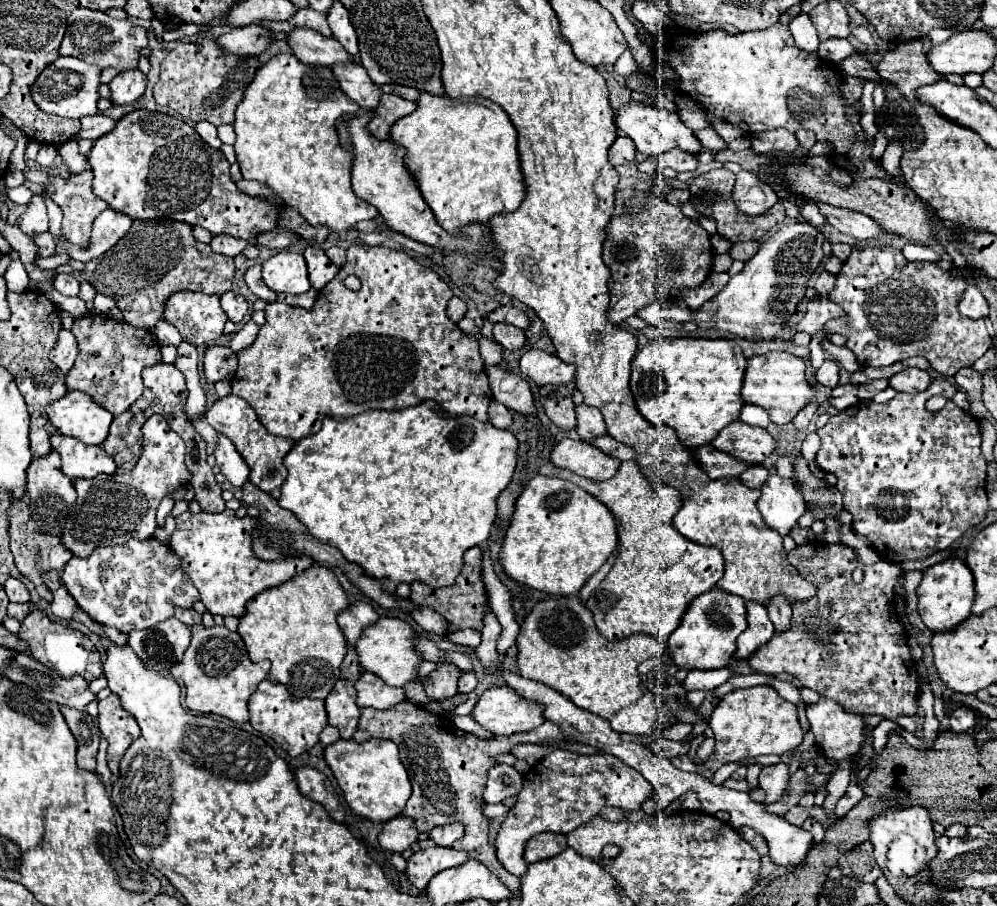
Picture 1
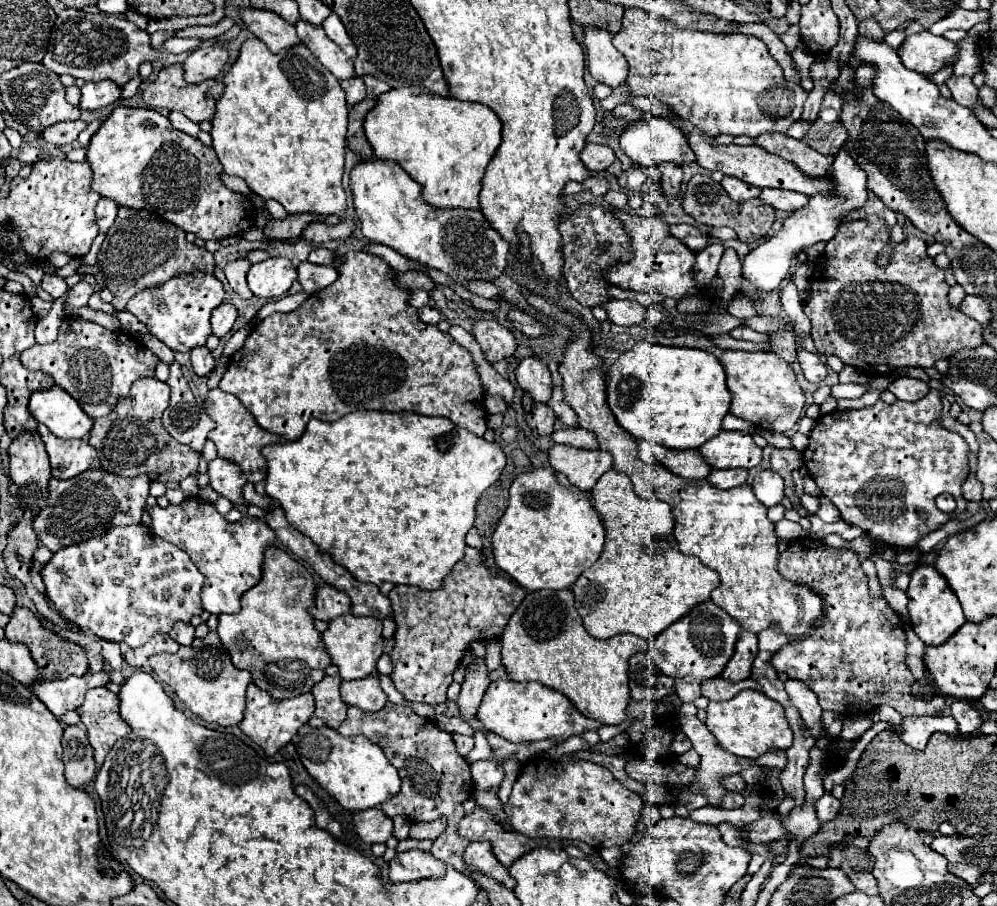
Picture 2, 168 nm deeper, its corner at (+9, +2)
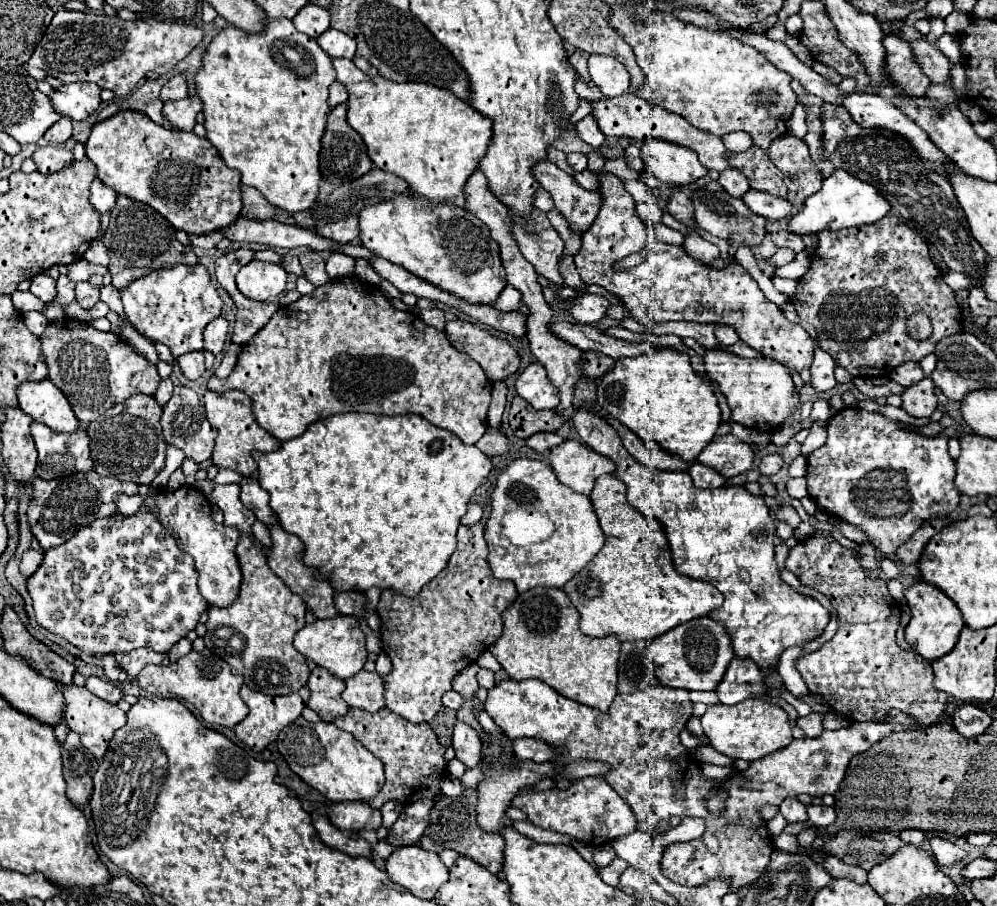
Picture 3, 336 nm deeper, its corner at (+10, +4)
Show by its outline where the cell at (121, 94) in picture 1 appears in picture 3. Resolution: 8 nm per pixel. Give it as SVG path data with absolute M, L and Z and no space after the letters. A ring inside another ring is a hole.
M74 82L54 88L48 98L58 114L68 116L72 122L80 122L100 106L100 88L96 84Z

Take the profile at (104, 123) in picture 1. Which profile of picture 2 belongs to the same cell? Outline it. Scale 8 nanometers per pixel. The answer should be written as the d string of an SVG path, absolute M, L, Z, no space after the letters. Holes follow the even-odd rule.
M69 120L69 122L59 122L59 124L51 124L51 128L47 128L43 132L45 142L55 144L55 146L67 146L73 144L79 136L81 130L85 130L87 122L83 120Z

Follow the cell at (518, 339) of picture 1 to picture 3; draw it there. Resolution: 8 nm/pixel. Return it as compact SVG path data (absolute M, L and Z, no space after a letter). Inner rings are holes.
M462 320L446 322L444 334L448 342L454 348L458 348L458 352L468 354L472 360L476 360L482 366L490 382L506 380L520 366L516 350L506 340L494 338L490 336L490 332L480 330L468 322Z

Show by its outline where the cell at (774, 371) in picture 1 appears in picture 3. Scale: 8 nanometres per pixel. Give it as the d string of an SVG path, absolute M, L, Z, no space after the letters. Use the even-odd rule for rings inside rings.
M708 350L704 354L704 366L712 382L718 384L730 406L730 420L760 432L774 432L788 416L792 416L800 404L792 374L786 366L770 358L738 358L730 352Z

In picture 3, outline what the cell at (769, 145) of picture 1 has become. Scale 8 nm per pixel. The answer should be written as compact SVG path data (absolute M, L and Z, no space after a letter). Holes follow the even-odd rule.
M784 134L770 144L768 156L782 170L784 182L788 186L788 202L794 208L800 208L802 202L810 198L810 194L820 190L822 176L810 158L808 146L802 140Z

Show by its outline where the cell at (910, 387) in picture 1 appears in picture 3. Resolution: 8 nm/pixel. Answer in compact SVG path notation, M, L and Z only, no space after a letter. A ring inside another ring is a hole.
M924 378L922 382L906 388L902 394L902 408L914 418L930 418L936 406L938 402L930 378Z

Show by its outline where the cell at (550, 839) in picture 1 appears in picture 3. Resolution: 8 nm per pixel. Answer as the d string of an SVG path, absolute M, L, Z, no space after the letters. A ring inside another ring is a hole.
M442 796L434 802L430 814L430 822L418 842L420 848L430 850L430 852L442 852L442 850L454 850L460 856L466 856L474 862L478 862L482 868L490 870L492 874L498 874L502 870L504 862L504 838L498 834L488 834L484 832L478 822L476 822L476 810L474 804L470 804L464 796L460 798L448 798Z

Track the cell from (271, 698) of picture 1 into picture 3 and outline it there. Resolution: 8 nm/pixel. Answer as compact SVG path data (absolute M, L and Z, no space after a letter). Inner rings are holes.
M242 686L240 696L246 702L246 706L250 708L250 714L234 728L234 732L236 732L238 740L242 740L248 748L260 752L266 748L266 744L270 744L278 738L278 732L282 728L286 728L290 722L294 722L300 716L300 712L306 708L306 702L310 698L310 688L302 686L302 690L288 694L288 696L266 696L266 694L250 690L248 686Z

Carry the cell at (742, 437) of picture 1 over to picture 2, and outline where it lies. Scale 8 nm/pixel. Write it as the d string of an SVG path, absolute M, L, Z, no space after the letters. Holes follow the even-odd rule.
M721 430L715 438L699 448L711 468L755 468L763 460L763 450L753 442L751 434L737 430Z

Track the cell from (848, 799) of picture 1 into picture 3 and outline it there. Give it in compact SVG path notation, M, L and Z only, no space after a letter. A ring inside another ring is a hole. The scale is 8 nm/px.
M808 806L808 820L812 820L816 826L824 828L836 820L836 812L830 806Z

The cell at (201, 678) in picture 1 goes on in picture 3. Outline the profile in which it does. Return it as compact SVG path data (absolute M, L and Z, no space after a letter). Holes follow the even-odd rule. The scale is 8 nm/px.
M192 650L190 654L182 656L178 662L170 662L168 666L150 664L138 674L138 686L144 688L146 692L164 698L182 698L200 712L204 722L226 728L234 728L248 714L248 706L242 702L238 694L242 682L244 682L242 676L234 676L230 672L230 666L222 658L210 654L208 650L200 654Z

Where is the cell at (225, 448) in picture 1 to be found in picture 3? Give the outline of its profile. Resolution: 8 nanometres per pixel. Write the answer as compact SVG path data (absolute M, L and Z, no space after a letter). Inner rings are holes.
M216 484L210 500L224 512L224 526L234 526L240 530L236 554L242 570L242 584L238 598L230 606L208 606L204 644L210 652L226 660L232 674L242 674L248 688L268 696L292 694L300 690L310 676L306 658L302 658L302 654L298 654L292 646L294 634L306 624L306 604L270 570L266 562L266 548L252 538L250 524L254 524L256 516L240 502L240 486Z

